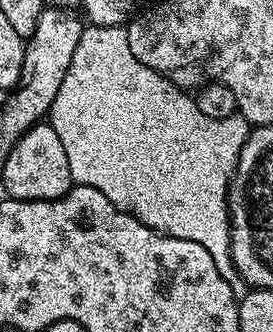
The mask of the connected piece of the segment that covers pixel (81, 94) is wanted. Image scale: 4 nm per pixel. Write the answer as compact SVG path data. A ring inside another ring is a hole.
M88 24L85 25L82 36L78 40L78 48L74 48L74 60L70 60L70 68L66 68L66 77L62 79L62 88L58 88L58 96L54 96L54 104L50 111L50 124L54 128L54 132L58 132L62 144L66 148L66 160L70 163L70 176L75 185L98 188L98 192L102 192L102 196L106 196L106 200L110 200L110 204L132 214L142 224L146 224L152 230L157 230L160 234L166 234L169 238L177 238L178 240L194 240L194 244L202 244L202 248L206 248L206 252L210 252L210 257L214 259L214 265L218 268L218 272L224 277L226 284L230 284L234 296L239 300L248 293L250 287L237 274L236 266L232 263L228 186L232 183L232 174L236 171L238 156L248 139L250 124L238 112L226 116L225 119L210 119L205 113L198 110L196 99L191 93L189 95L183 94L179 89L181 89L179 85L174 84L168 78L163 78L158 72L154 72L154 68L146 68L146 64L142 64L138 60L138 56L134 56L134 52L130 52L130 40L124 26Z

